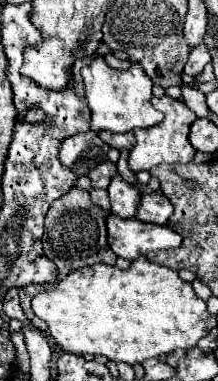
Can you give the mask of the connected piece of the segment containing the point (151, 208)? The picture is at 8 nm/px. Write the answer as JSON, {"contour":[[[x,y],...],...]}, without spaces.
{"contour":[[[151,192],[151,194],[141,194],[135,218],[153,224],[167,224],[171,214],[173,214],[173,206],[169,198],[163,196],[161,192]]]}

